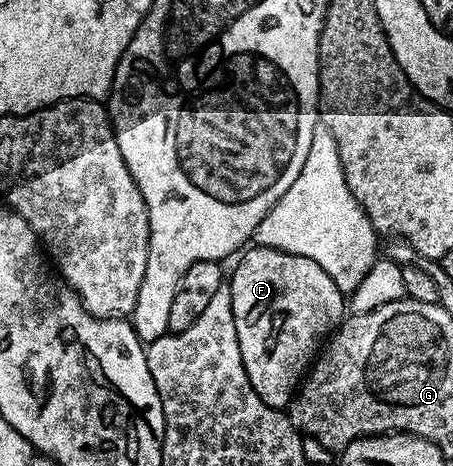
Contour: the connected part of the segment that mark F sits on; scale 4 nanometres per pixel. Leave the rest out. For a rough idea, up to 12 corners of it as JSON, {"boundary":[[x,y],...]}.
{"boundary":[[253,244],[228,275],[243,368],[284,411],[346,317],[315,260]]}

